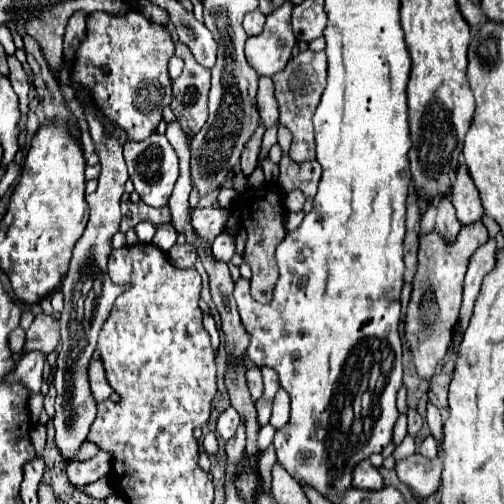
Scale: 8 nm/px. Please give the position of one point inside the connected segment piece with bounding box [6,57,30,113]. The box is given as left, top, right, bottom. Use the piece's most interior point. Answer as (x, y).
(17, 77)

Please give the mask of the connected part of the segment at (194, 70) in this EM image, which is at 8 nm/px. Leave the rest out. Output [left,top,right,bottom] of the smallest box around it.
[172,41,210,135]

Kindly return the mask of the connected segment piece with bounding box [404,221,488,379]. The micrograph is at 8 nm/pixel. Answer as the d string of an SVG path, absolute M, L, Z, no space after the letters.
M482 221L474 225L464 225L454 243L446 243L442 235L434 229L420 237L418 249L418 269L412 281L412 297L406 311L406 339L414 355L414 365L422 379L430 379L436 373L438 361L446 355L448 343L452 339L454 325L458 321L458 309L462 301L462 281L466 275L470 255L484 245L488 231Z

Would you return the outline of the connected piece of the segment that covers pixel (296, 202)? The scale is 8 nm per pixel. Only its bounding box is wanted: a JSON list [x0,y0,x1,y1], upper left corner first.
[286,189,306,211]

